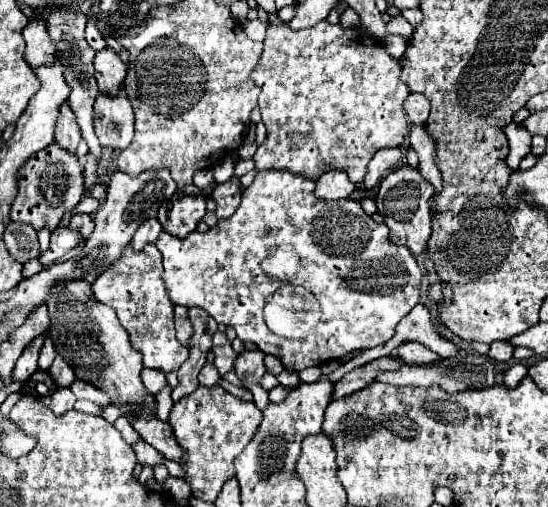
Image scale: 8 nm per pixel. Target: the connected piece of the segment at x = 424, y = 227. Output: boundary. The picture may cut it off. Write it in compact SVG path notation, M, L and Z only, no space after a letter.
M407 164L397 166L397 170L393 170L393 174L387 174L381 184L379 184L379 192L375 196L377 208L381 212L381 216L385 218L385 224L389 226L389 238L395 244L407 246L413 256L417 256L421 250L427 248L427 240L431 234L431 206L429 200L433 198L435 190L431 186L429 180L425 180L419 172L419 168L411 168Z

